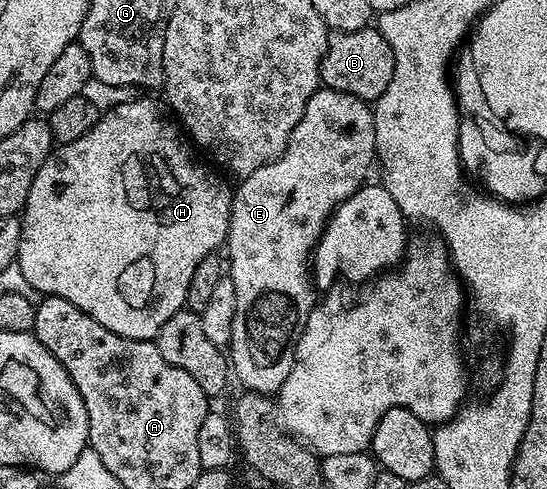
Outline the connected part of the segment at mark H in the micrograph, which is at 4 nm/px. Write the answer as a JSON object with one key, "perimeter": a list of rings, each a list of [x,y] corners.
{"perimeter":[[[137,96],[126,104],[118,104],[114,108],[103,111],[98,124],[94,124],[94,128],[90,128],[86,136],[65,146],[57,145],[52,153],[46,156],[42,168],[38,168],[38,176],[34,176],[34,184],[30,184],[30,196],[26,196],[26,204],[19,215],[20,247],[16,257],[16,262],[22,268],[22,276],[26,276],[27,282],[34,284],[40,295],[70,300],[74,308],[98,320],[102,328],[110,328],[110,332],[123,338],[143,342],[155,340],[162,324],[166,324],[166,320],[170,320],[174,312],[185,309],[190,292],[190,280],[194,277],[194,268],[198,268],[198,264],[202,264],[206,256],[217,253],[227,243],[234,193],[233,187],[231,185],[228,187],[215,174],[217,171],[211,165],[203,166],[192,155],[193,147],[182,137],[181,127],[169,117],[165,107],[163,105],[160,107],[158,103],[151,102],[148,98],[151,97]]]}

